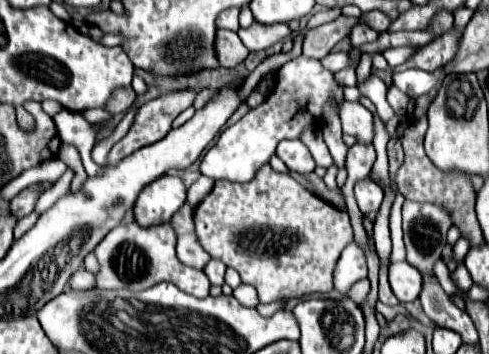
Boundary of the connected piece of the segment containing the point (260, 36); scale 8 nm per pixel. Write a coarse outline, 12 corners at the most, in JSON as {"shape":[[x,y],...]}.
{"shape":[[265,25],[237,32],[250,52],[265,50],[292,31],[288,25]]}

